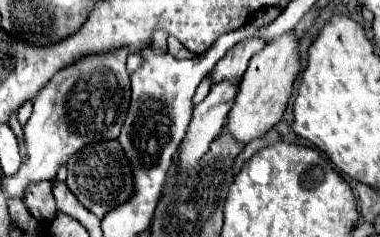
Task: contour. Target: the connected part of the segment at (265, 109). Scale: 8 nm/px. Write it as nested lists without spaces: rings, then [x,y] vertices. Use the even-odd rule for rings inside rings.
[[[290,33],[266,43],[262,53],[256,53],[250,59],[248,69],[242,77],[242,85],[238,87],[234,107],[230,109],[226,125],[224,125],[238,143],[248,145],[254,139],[264,137],[282,119],[282,113],[290,99],[292,83],[294,83],[298,71],[300,71],[298,39],[294,39]]]

